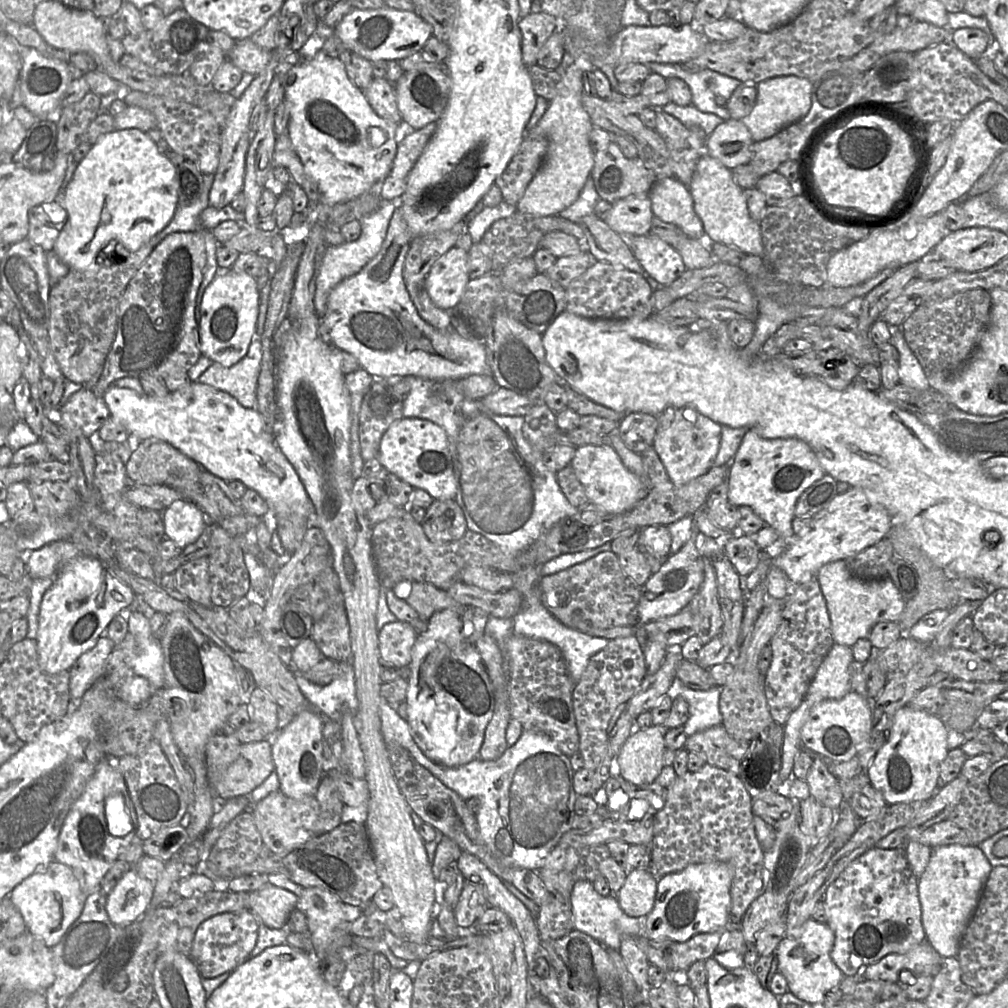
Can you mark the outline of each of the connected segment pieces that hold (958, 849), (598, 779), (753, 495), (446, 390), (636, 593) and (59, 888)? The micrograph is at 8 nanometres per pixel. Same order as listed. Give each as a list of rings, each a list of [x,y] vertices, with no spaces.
[[[951,844],[932,848],[918,892],[926,940],[942,957],[957,957],[960,941],[974,915],[993,866],[979,846]]]
[[[636,635],[609,640],[607,645],[592,655],[581,678],[575,683],[572,704],[579,734],[579,752],[584,767],[592,775],[591,796],[609,777],[612,752],[609,748],[607,726],[616,708],[625,704],[638,690],[646,676],[645,659]]]
[[[749,429],[729,464],[728,503],[750,507],[777,532],[777,541],[766,550],[770,557],[775,557],[794,535],[792,520],[797,499],[824,475],[815,452],[806,442],[797,438],[766,439]]]
[[[417,376],[387,378],[392,387],[402,380],[405,380],[410,388],[403,401],[403,417],[429,420],[446,433],[456,483],[454,500],[464,514],[467,530],[481,534],[492,541],[506,556],[514,556],[559,520],[576,513],[577,508],[570,504],[561,491],[556,473],[544,466],[543,452],[536,450],[524,437],[522,416],[492,413],[480,400],[467,398],[459,390],[456,380],[430,380]]]
[[[611,551],[601,552],[565,570],[541,577],[538,588],[544,607],[568,628],[578,630],[576,625],[582,621],[602,629],[636,622],[641,588],[624,574],[617,555]]]
[[[55,860],[44,870],[38,870],[23,880],[8,896],[21,913],[27,930],[41,939],[47,947],[53,948],[79,918],[87,898],[83,889],[83,871],[73,870]]]

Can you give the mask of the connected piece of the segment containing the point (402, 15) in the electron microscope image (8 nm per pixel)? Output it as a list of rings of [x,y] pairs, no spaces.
[[[384,6],[378,9],[354,9],[334,28],[341,47],[348,48],[371,62],[378,60],[400,61],[422,51],[425,42],[433,35],[433,27],[415,11]]]

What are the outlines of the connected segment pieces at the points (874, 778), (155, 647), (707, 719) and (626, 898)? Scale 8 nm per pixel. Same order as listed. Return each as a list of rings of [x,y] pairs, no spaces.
[[[908,705],[897,711],[888,738],[875,755],[868,769],[871,784],[883,795],[886,803],[930,800],[935,795],[939,785],[940,769],[949,752],[947,739],[948,728],[938,716],[914,709]]]
[[[131,611],[128,623],[128,629],[137,644],[137,655],[131,661],[131,669],[136,675],[148,680],[148,682],[156,689],[163,686],[164,675],[164,653],[160,641],[157,640],[150,628],[150,620],[141,612]]]
[[[673,684],[667,694],[673,699],[681,697],[689,705],[689,718],[683,725],[686,736],[722,724],[719,700],[722,687],[709,690],[693,690],[681,684]]]
[[[632,869],[616,894],[621,909],[631,917],[647,916],[654,907],[657,882],[649,869]]]

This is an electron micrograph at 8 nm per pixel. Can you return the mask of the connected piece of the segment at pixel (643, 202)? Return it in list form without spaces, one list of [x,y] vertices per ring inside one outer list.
[[[630,196],[612,204],[605,223],[620,236],[647,235],[654,217],[648,196]]]

